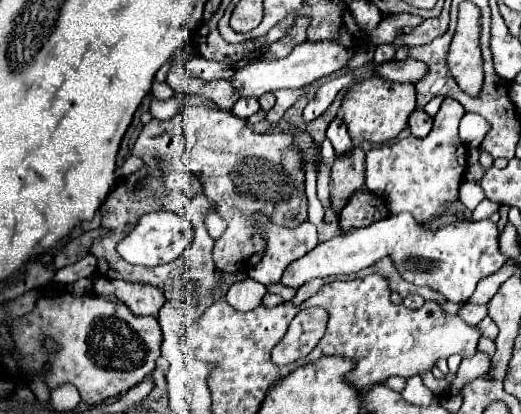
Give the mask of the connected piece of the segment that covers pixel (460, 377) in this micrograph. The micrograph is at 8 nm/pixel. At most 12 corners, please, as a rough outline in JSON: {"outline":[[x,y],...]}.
{"outline":[[483,352],[463,358],[451,388],[487,376],[491,360]]}

